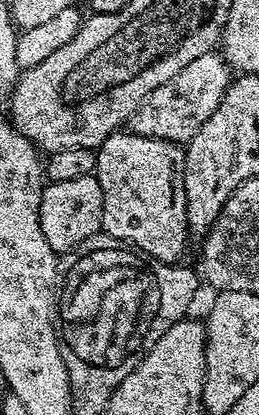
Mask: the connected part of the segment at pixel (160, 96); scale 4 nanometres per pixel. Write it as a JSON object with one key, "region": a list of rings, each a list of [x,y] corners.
{"region":[[[210,52],[198,56],[191,60],[191,64],[187,64],[187,68],[182,68],[176,76],[171,76],[167,84],[159,84],[155,92],[151,92],[143,99],[137,111],[129,117],[128,129],[139,136],[188,144],[195,136],[195,132],[199,132],[199,128],[207,124],[207,116],[215,112],[219,100],[223,100],[227,92],[230,81],[231,68],[220,53]]]}

